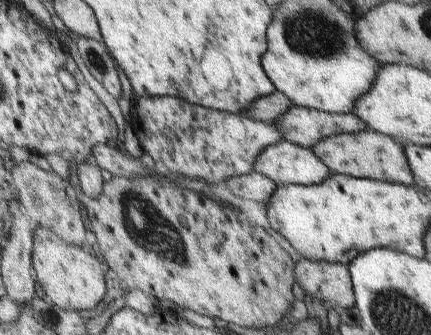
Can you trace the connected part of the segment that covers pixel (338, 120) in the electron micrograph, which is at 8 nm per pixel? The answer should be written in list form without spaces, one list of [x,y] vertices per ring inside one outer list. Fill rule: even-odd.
[[[293,106],[275,123],[285,140],[302,148],[313,147],[320,139],[335,134],[352,134],[365,130],[365,123],[351,112],[330,114]]]

